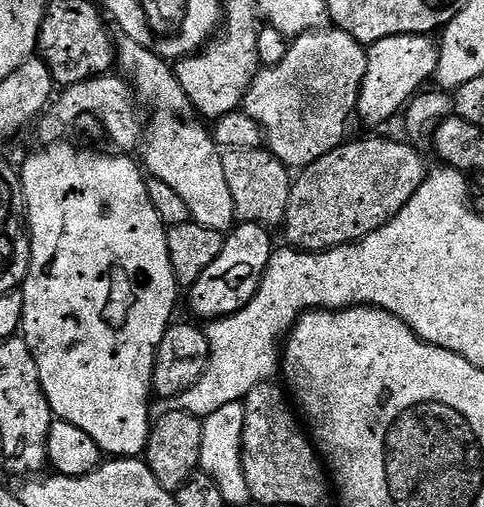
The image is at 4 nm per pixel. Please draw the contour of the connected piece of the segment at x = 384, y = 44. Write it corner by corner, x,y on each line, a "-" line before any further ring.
431,34
426,35
395,35
386,37
382,41
371,44
368,52
368,75
364,79
364,89
360,97
358,108
359,118
364,118
370,126
376,127
387,119
392,119
396,114
403,112
412,98
425,86
427,79
431,80
438,69
440,48
437,40

